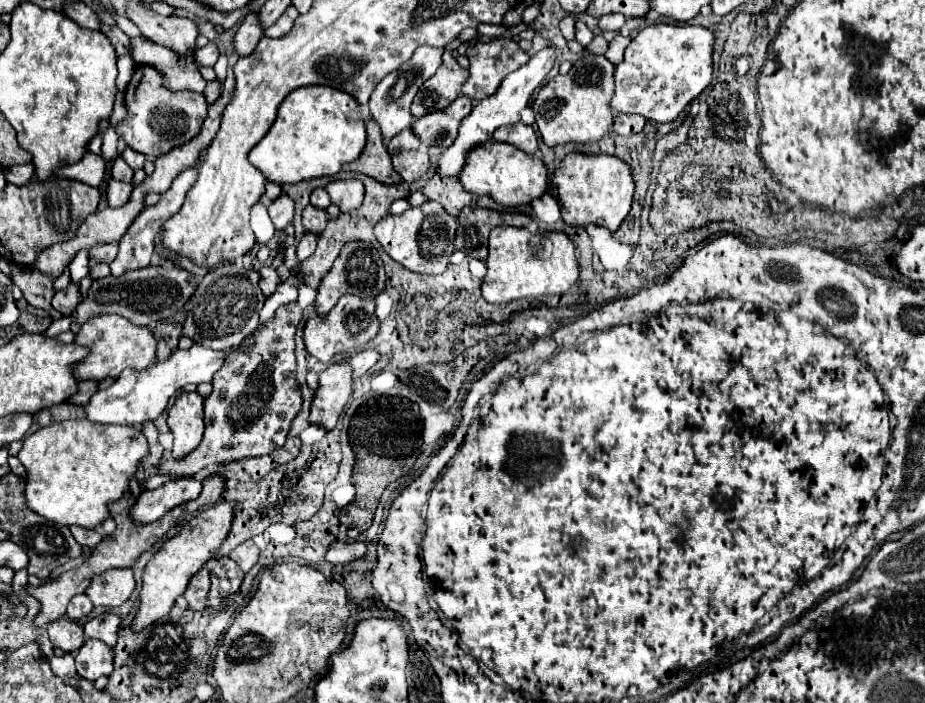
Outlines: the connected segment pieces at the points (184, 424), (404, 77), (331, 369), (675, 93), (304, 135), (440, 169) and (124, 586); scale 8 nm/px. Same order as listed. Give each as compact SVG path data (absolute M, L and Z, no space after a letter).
M198 392L180 394L168 410L168 426L174 434L174 458L184 458L192 452L204 434L204 396Z
M420 46L420 48L416 48L414 56L408 62L404 62L400 68L392 70L388 76L384 76L384 80L376 86L376 92L372 92L370 112L372 112L372 118L380 124L382 138L386 142L392 136L396 136L400 130L404 130L404 128L410 126L410 122L412 122L412 114L410 114L412 98L418 92L418 88L438 70L442 54L444 54L444 48L432 48L432 46Z
M346 362L330 364L318 378L308 422L332 430L352 394L352 368Z
M654 24L638 32L624 52L624 60L614 68L614 96L610 108L622 114L640 114L646 120L672 122L684 108L700 96L700 92L712 82L712 44L714 34L702 26L674 26L674 24Z
M304 86L290 92L278 108L278 118L268 134L250 150L248 160L266 180L296 184L340 172L342 164L360 156L366 144L366 128L352 96L328 86Z
M544 48L544 50L540 50L538 54L534 54L534 56L528 60L528 64L524 64L524 66L518 68L516 72L508 74L508 76L502 80L500 88L498 88L492 96L480 100L480 102L474 106L474 110L462 120L460 132L458 132L458 138L454 140L454 144L452 144L450 148L446 148L446 150L440 154L438 164L436 164L436 174L438 174L438 176L456 178L456 176L460 174L464 162L466 162L466 156L468 156L474 148L478 148L478 146L490 142L496 128L518 124L518 122L520 122L520 112L528 106L530 96L532 96L534 90L542 84L542 80L546 78L546 74L550 72L550 68L554 66L554 60L556 60L554 48Z
M112 568L92 578L86 594L94 606L116 608L124 604L134 592L134 572L132 568Z

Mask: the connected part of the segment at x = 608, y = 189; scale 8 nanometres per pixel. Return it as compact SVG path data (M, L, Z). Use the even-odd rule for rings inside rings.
M570 152L554 170L552 182L556 186L558 200L562 206L562 220L570 226L602 224L616 232L630 212L634 178L628 162L618 156Z

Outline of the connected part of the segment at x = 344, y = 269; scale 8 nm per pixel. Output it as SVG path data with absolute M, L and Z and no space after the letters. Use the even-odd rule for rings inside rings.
M360 240L346 242L338 258L334 260L334 266L318 286L318 294L314 300L316 314L324 318L330 312L330 308L338 302L338 298L344 294L356 294L360 298L376 298L380 292L384 292L384 288L386 288L386 276L384 276L384 264L380 260L378 250L370 242L360 242Z

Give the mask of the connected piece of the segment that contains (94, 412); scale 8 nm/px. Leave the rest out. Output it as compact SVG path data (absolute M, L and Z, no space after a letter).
M194 344L188 350L176 350L164 364L152 364L140 372L122 372L112 386L98 390L92 400L86 404L86 418L100 424L124 424L134 426L146 420L156 420L164 410L168 400L186 384L210 382L212 376L222 368L228 358L228 350L212 350L200 344Z

